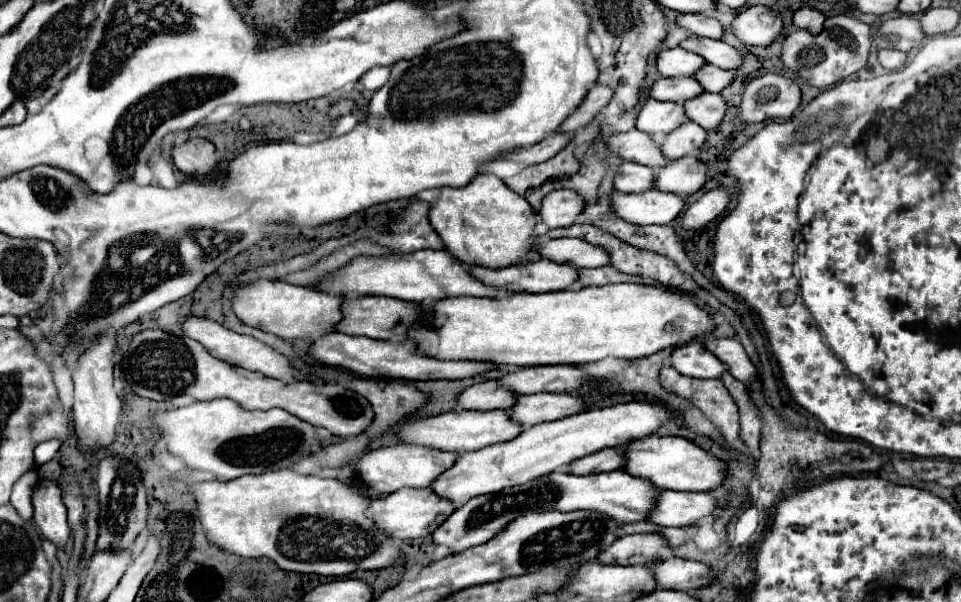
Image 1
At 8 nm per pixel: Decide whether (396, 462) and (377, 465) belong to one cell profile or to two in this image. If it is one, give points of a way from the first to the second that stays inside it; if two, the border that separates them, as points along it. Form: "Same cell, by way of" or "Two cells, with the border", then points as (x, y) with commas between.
Same cell, by way of (386, 462)

